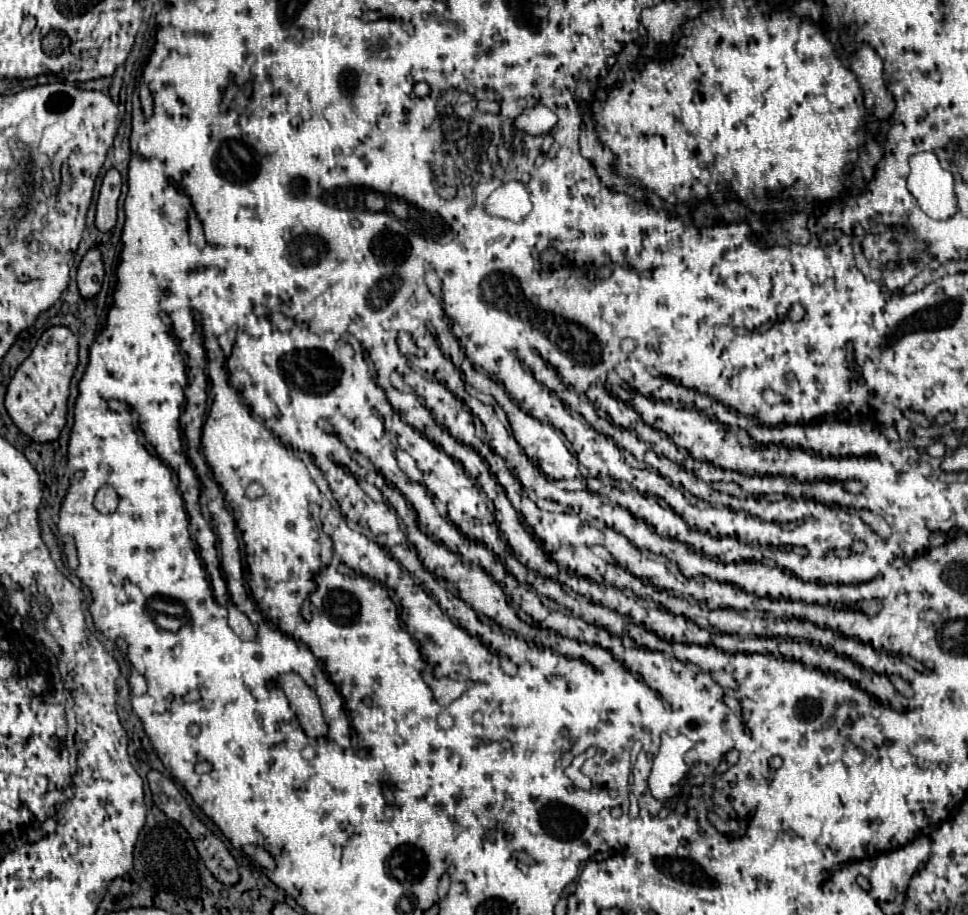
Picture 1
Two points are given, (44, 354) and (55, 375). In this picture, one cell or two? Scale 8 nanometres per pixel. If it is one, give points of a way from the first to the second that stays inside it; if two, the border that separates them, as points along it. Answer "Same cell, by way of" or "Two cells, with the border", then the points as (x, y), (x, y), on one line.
Same cell, by way of (47, 369)

